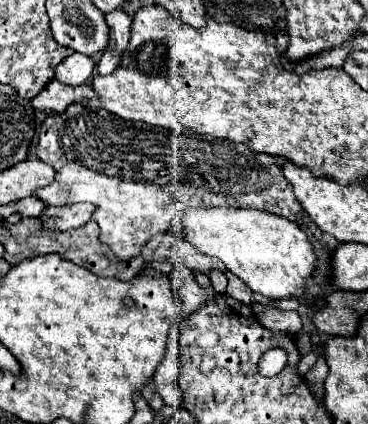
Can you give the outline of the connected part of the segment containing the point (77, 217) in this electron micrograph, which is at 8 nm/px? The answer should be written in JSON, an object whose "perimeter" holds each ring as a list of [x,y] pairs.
{"perimeter":[[[77,203],[77,205],[63,205],[63,207],[45,207],[39,215],[43,229],[47,231],[69,231],[75,227],[85,225],[95,207],[89,203]]]}

